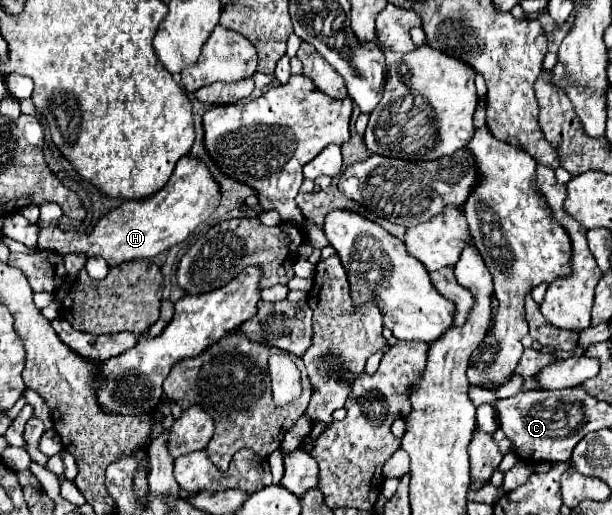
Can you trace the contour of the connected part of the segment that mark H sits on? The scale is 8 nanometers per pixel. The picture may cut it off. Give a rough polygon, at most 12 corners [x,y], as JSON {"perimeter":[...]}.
{"perimeter":[[177,161],[151,199],[125,201],[89,233],[41,227],[39,247],[151,259],[221,201],[209,167]]}

